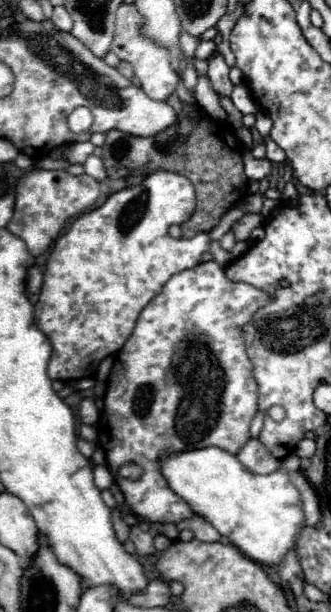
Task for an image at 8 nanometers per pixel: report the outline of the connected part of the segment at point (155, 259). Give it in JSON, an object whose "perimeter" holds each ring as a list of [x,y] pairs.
{"perimeter":[[[158,169],[146,175],[142,183],[112,193],[102,207],[74,219],[68,233],[56,239],[46,261],[44,285],[34,311],[34,325],[52,343],[52,357],[48,363],[50,379],[76,381],[92,375],[102,359],[122,349],[126,339],[132,335],[140,311],[162,291],[166,281],[200,263],[200,255],[208,251],[210,245],[208,235],[196,235],[192,239],[172,239],[168,235],[168,227],[172,223],[188,221],[194,207],[196,195],[190,179]]]}

